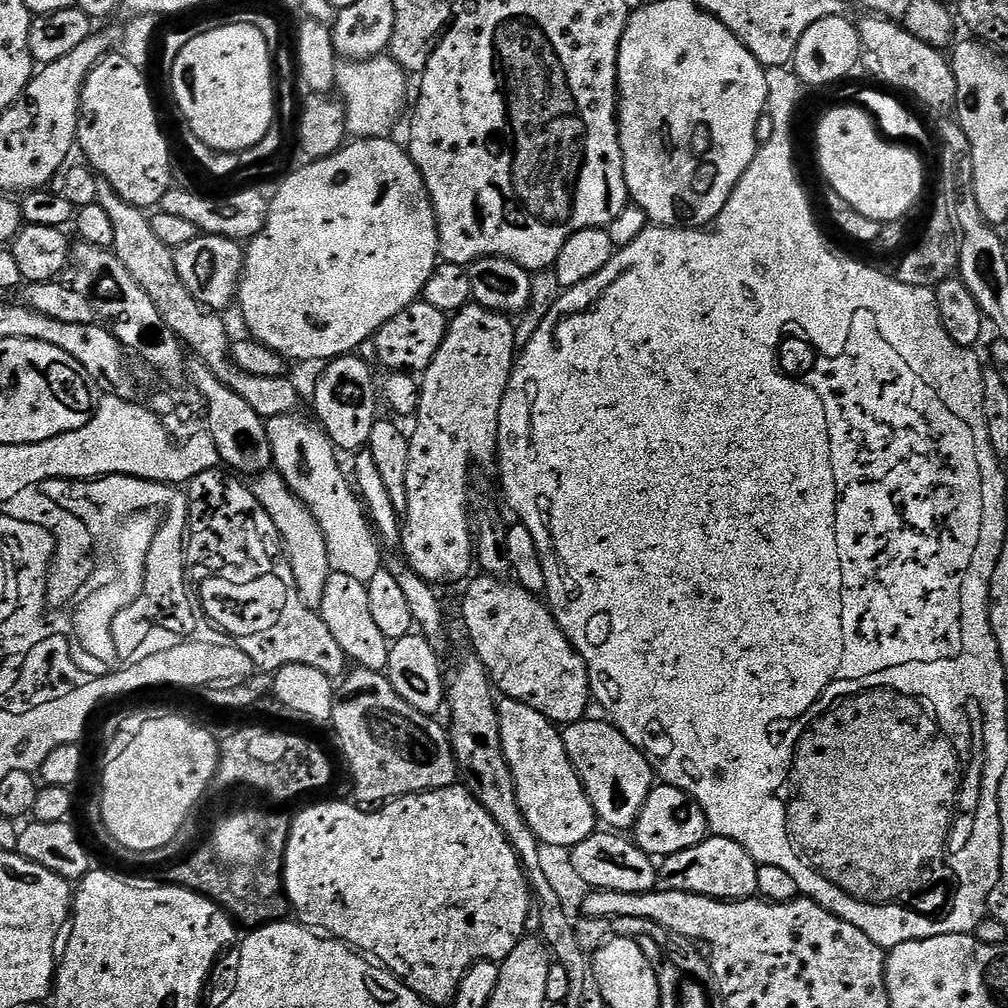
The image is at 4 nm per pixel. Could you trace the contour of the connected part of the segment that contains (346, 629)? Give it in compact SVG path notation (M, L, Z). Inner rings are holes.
M329 571L318 615L326 622L326 626L330 626L334 642L342 646L344 655L353 665L369 668L375 672L384 672L387 669L390 641L384 637L382 630L378 630L378 626L374 623L374 614L370 614L367 584L358 582L358 578L350 578L350 574Z

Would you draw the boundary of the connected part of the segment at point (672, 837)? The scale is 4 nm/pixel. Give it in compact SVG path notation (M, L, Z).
M663 782L657 783L648 793L642 810L636 815L634 842L647 856L663 858L673 856L690 846L698 846L708 839L708 819L701 810L700 803L687 796L682 790Z

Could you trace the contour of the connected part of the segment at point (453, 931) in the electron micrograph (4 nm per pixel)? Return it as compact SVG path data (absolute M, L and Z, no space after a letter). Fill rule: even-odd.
M463 786L431 788L429 792L399 796L375 810L365 810L355 803L352 804L316 804L313 808L304 808L297 814L296 821L288 832L288 845L284 848L284 872L282 871L282 887L291 911L296 911L295 919L299 923L313 930L323 930L329 937L379 962L406 987L418 993L423 1000L427 1000L429 1005L451 1005L455 1001L456 991L460 988L460 980L475 964L505 960L510 950L514 950L514 946L518 946L518 942L525 939L524 927L528 924L528 911L531 908L533 911L534 897L528 886L528 877L516 857L516 851L512 849L512 843L504 837L494 818L486 814L482 805Z

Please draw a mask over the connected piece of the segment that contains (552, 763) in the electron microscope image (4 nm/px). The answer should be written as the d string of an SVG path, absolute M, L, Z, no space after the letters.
M517 700L499 701L496 709L500 741L510 774L514 778L518 806L541 845L571 850L597 831L596 811L584 783L566 754L561 729L538 710Z

